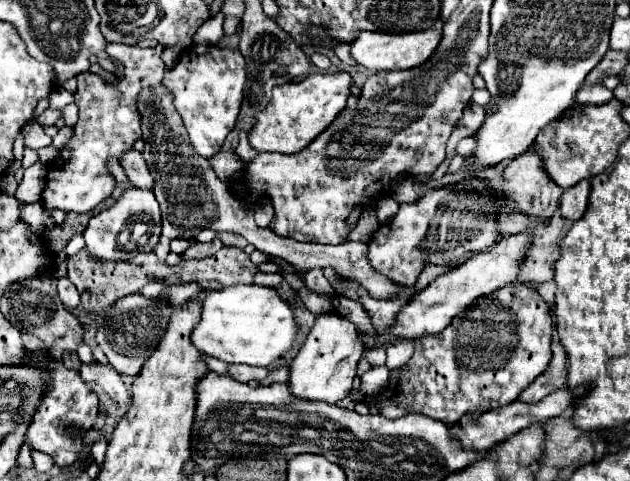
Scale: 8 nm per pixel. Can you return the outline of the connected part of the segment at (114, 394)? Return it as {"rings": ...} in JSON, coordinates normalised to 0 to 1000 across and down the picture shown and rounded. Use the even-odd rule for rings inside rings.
{"rings":[[[149,748],[146,757],[127,761],[127,786],[133,794],[152,794],[175,827],[181,827],[190,844],[206,844],[206,819],[190,786],[190,778],[175,761]]]}

